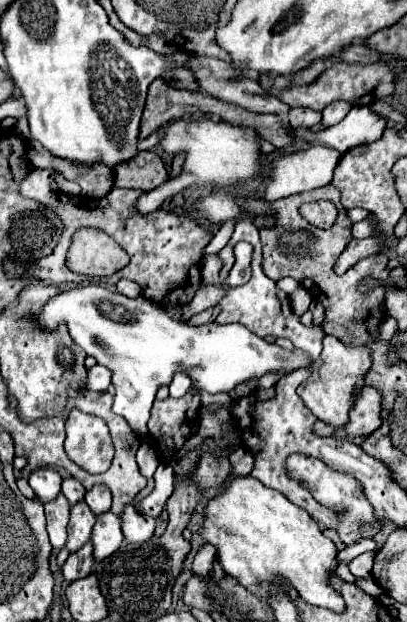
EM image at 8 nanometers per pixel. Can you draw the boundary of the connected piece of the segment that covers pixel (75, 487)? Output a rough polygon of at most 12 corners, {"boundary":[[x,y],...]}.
{"boundary":[[67,477],[61,493],[69,505],[83,499],[85,489],[77,479]]}

